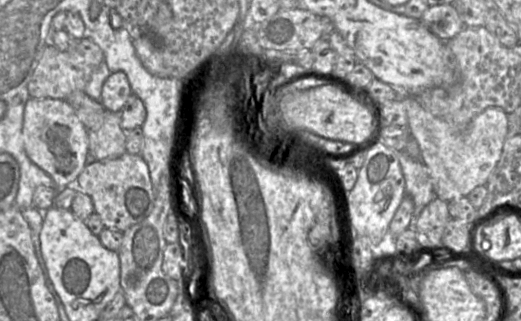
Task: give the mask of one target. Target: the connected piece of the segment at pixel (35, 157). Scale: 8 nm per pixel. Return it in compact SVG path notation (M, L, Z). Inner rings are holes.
M29 98L24 108L22 139L29 159L51 176L57 190L74 185L90 160L88 130L66 100Z

